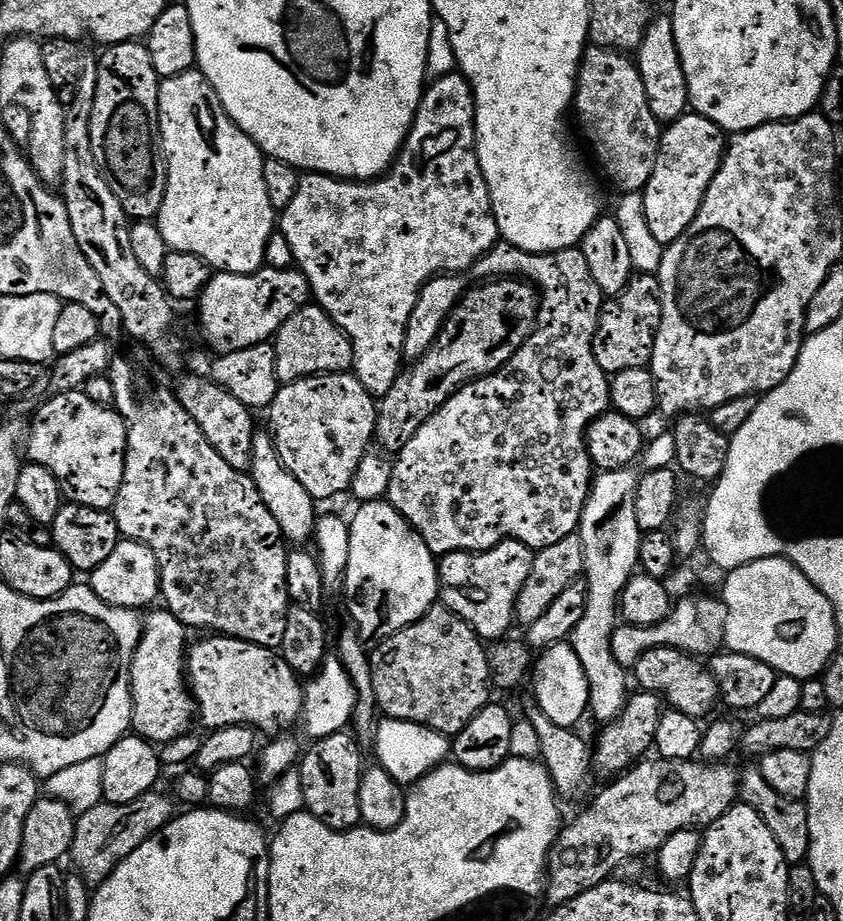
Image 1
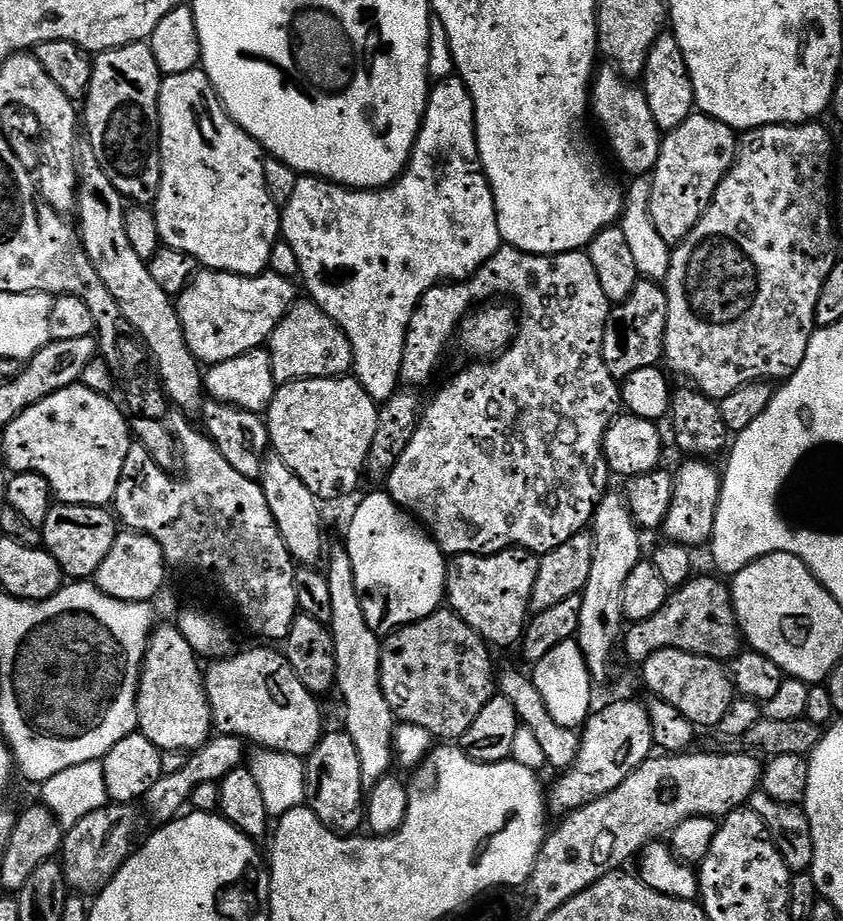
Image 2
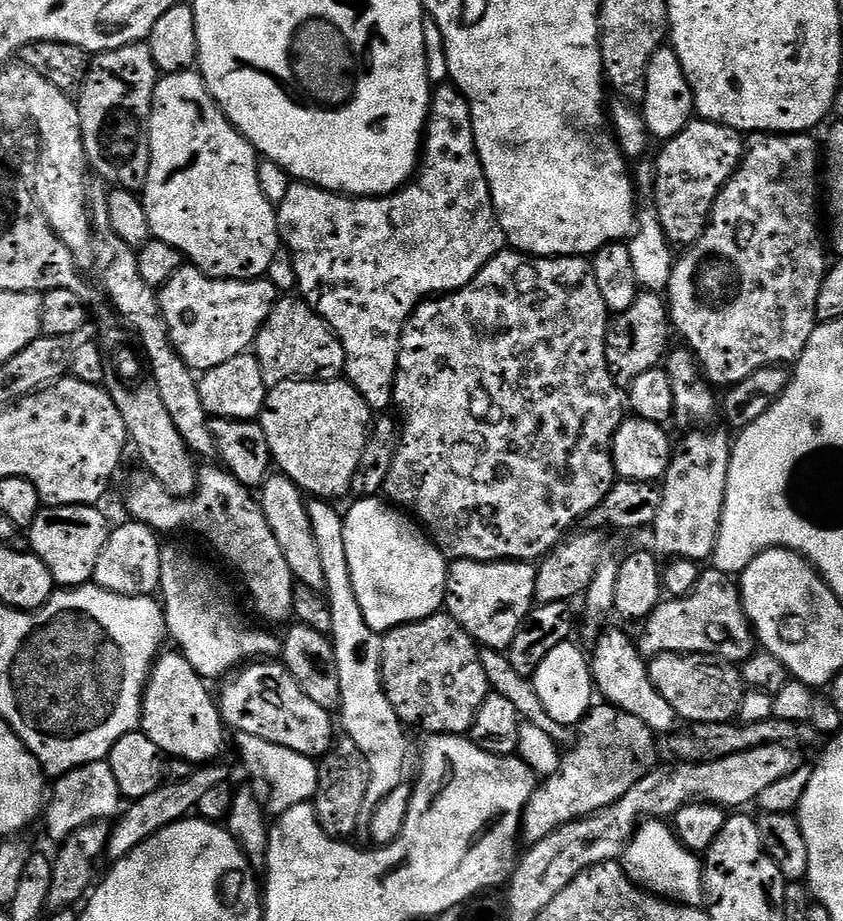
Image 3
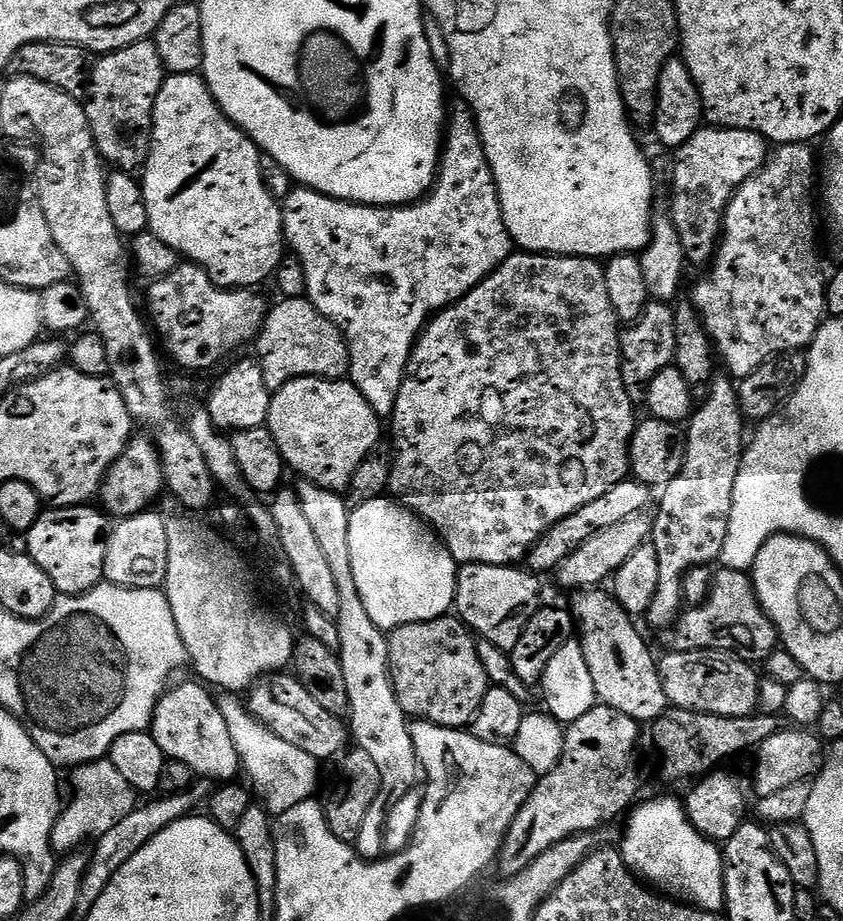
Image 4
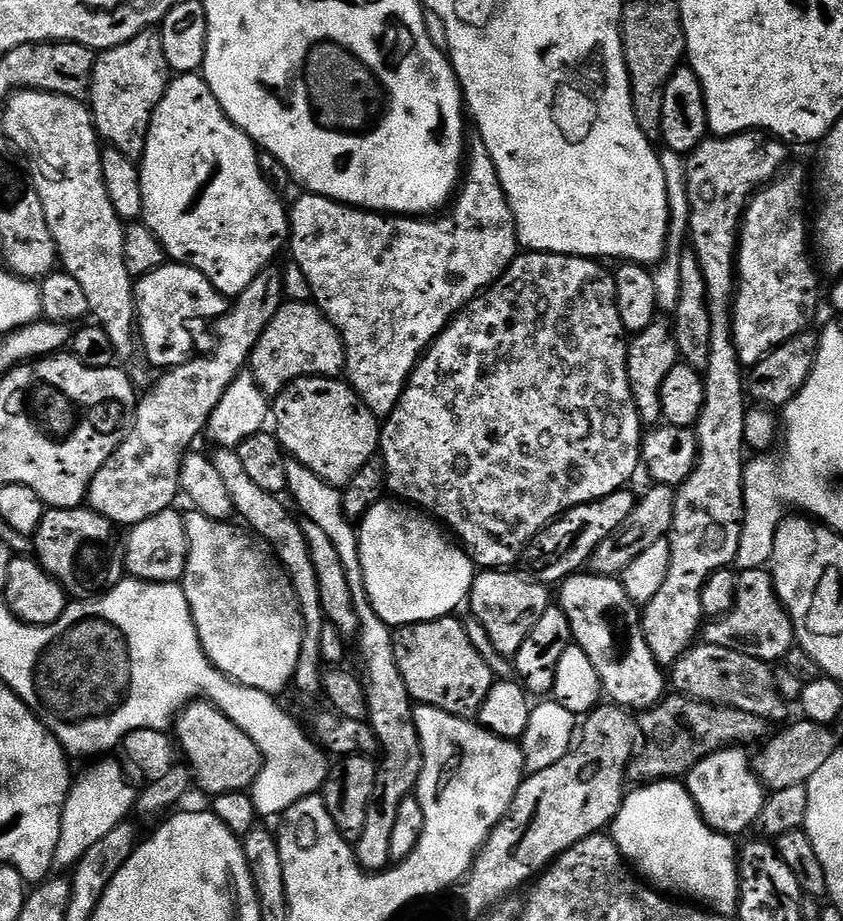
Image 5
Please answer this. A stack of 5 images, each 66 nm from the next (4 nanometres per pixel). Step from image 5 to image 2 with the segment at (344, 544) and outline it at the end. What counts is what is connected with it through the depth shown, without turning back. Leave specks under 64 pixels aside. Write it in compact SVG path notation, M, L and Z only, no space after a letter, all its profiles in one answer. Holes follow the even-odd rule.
M340 546L333 550L326 575L330 582L330 599L334 609L330 631L333 650L336 652L335 687L344 699L343 727L358 750L358 762L362 762L362 782L371 786L393 771L392 737L398 727L398 721L390 710L390 702L386 702L386 694L382 694L380 685L382 640L370 630L366 614L362 614L362 602L354 586L354 570L347 547Z

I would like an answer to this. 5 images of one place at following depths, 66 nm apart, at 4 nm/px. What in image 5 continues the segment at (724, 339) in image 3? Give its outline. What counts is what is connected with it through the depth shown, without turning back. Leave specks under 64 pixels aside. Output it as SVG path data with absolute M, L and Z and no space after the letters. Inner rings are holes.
M791 168L752 193L740 221L732 337L745 366L757 364L799 332L809 331L820 300L817 265L808 257L810 220L804 217L804 176Z

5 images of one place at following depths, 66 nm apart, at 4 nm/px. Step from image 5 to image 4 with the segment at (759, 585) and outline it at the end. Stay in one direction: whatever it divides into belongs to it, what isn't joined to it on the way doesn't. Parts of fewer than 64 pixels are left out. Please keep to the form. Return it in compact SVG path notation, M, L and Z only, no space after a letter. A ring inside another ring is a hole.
M721 567L719 571L713 575L708 597L701 604L685 607L676 617L675 624L667 629L667 647L674 652L728 652L749 662L767 660L769 654L778 647L778 637L774 622L758 602L751 575L733 568Z

